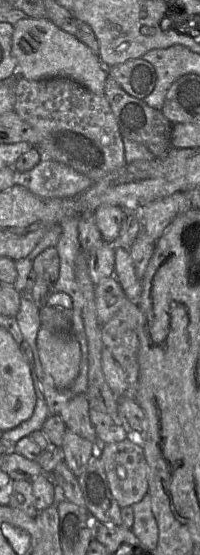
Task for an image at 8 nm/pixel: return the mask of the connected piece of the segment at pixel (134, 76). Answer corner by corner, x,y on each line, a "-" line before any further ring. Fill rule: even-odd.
142,58
131,59
106,68
112,77
130,96
144,100
155,88
157,75
154,67

